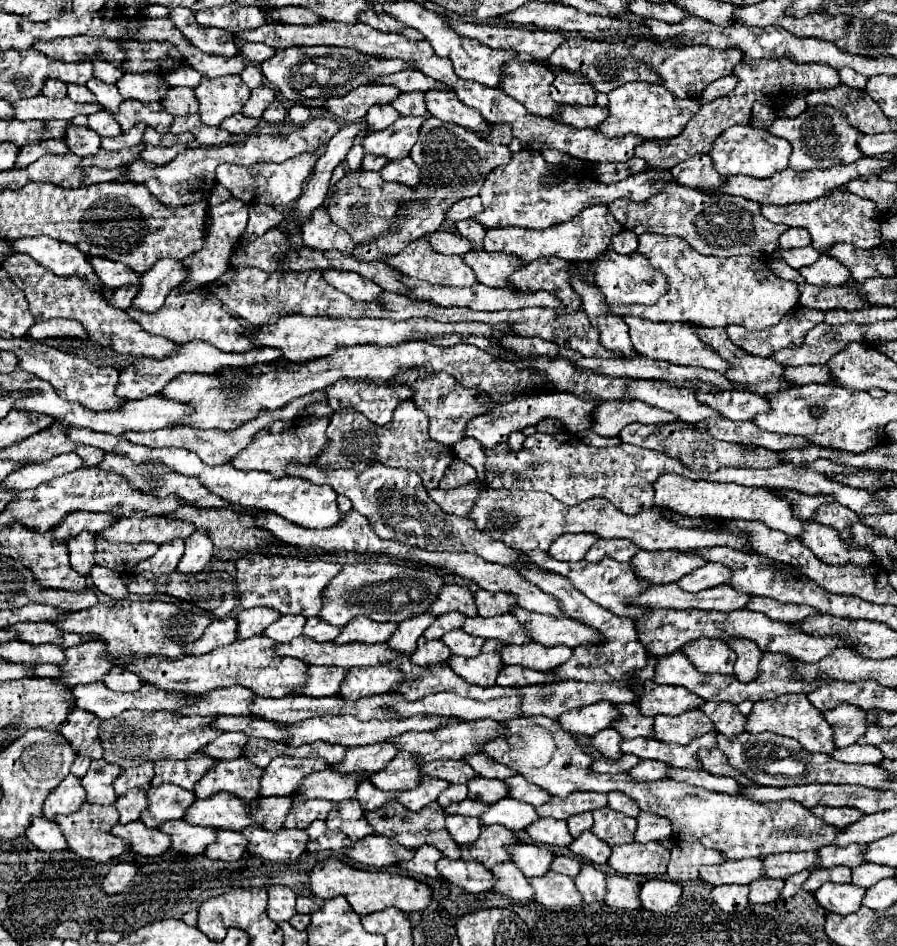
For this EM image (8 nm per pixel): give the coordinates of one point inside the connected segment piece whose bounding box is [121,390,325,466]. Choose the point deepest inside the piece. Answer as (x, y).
(213, 447)

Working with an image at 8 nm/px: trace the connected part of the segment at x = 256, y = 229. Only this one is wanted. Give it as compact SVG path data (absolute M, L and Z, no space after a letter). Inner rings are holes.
M257 204L251 206L249 210L249 224L245 230L245 236L241 238L241 244L259 238L261 234L265 234L269 228L281 224L285 220L285 214L275 210L273 206L265 206L265 204Z

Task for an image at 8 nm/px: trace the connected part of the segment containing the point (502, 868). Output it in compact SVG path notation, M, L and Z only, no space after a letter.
M513 862L497 864L497 868L493 868L493 876L497 876L495 892L499 892L503 896L509 896L513 900L519 900L521 904L533 902L535 892L531 888L531 884Z

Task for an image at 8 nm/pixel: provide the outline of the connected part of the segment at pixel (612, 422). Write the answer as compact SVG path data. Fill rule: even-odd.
M617 400L609 404L599 404L593 412L591 430L599 436L617 436L619 430L631 422L639 424L663 424L675 420L669 412L661 412L661 408L649 408L649 404L641 402L629 402L629 404L617 404Z

